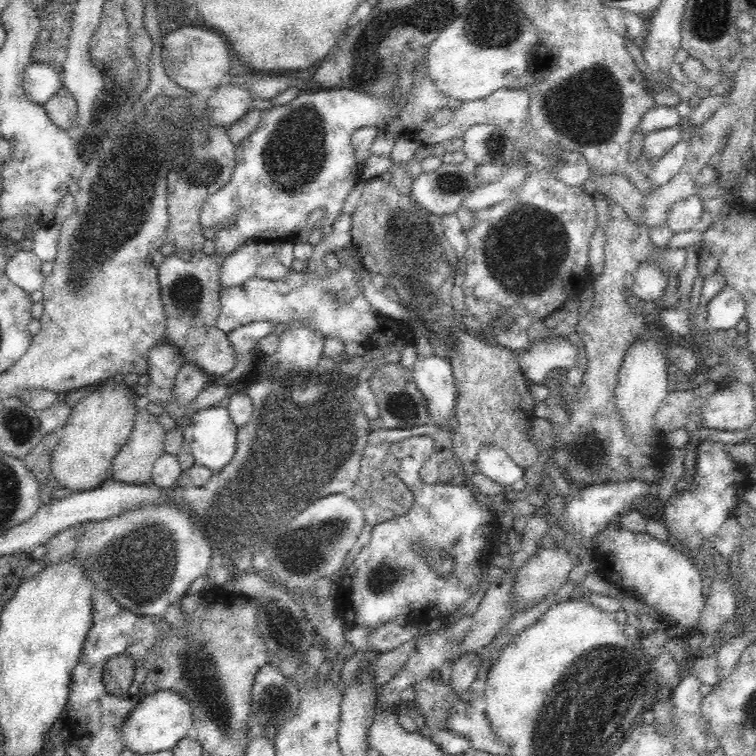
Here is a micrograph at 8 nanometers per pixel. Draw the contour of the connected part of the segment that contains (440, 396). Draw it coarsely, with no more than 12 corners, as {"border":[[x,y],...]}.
{"border":[[418,356],[412,374],[430,422],[447,428],[458,397],[450,361]]}

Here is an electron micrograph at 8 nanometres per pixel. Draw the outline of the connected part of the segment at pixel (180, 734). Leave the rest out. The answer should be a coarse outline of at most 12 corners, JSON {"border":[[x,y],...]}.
{"border":[[147,694],[122,725],[124,749],[153,754],[192,734],[188,700]]}

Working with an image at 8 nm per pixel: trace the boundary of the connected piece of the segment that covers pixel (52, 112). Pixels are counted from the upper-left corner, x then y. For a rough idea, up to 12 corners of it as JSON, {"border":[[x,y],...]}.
{"border":[[61,86],[42,105],[48,117],[72,132],[77,104]]}

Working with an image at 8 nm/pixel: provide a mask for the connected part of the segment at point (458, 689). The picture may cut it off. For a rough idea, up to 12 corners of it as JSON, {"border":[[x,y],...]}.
{"border":[[468,652],[452,664],[451,688],[461,697],[478,681],[483,661]]}

